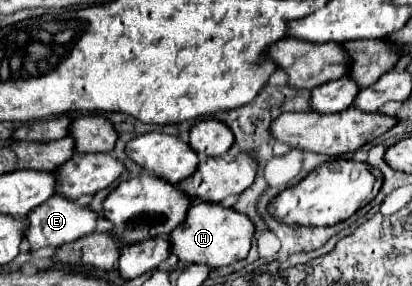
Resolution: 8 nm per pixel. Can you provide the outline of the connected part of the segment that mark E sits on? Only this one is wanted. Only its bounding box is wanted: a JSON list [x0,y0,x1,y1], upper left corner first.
[26,195,96,249]

